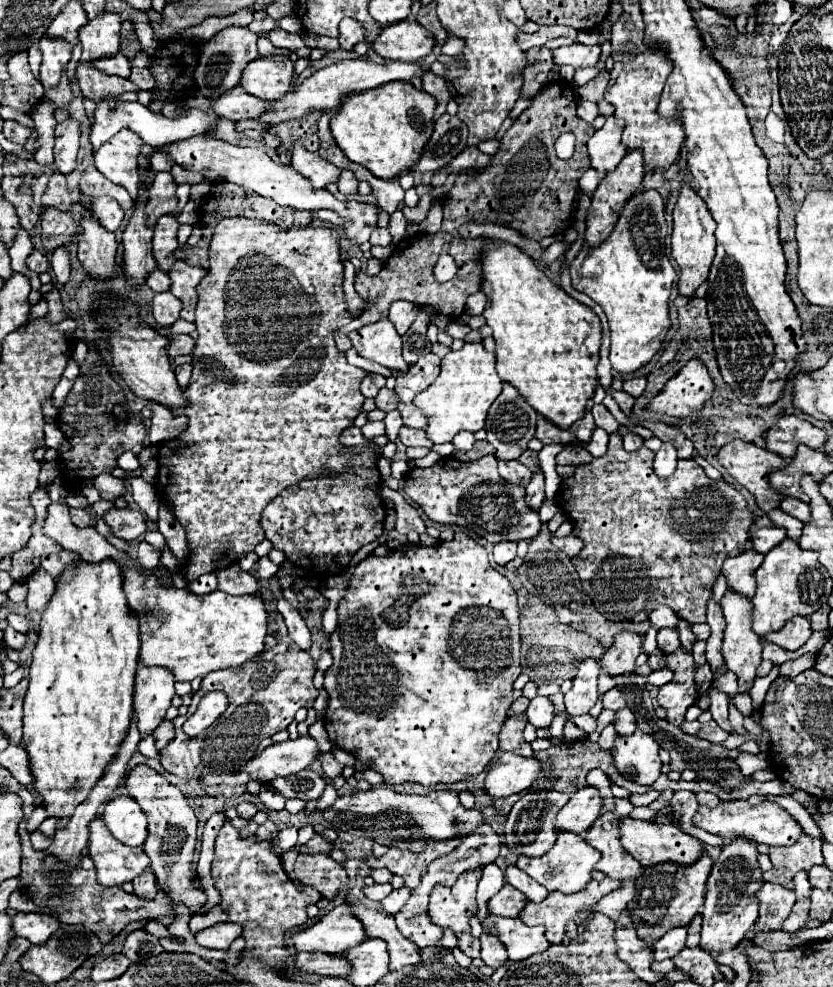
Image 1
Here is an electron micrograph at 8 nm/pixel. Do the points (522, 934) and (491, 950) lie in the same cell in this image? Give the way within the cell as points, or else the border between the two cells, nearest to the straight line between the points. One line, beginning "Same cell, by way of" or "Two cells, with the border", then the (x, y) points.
Two cells, with the border (484, 930), (500, 938), (500, 941), (504, 943), (507, 949), (508, 960)

